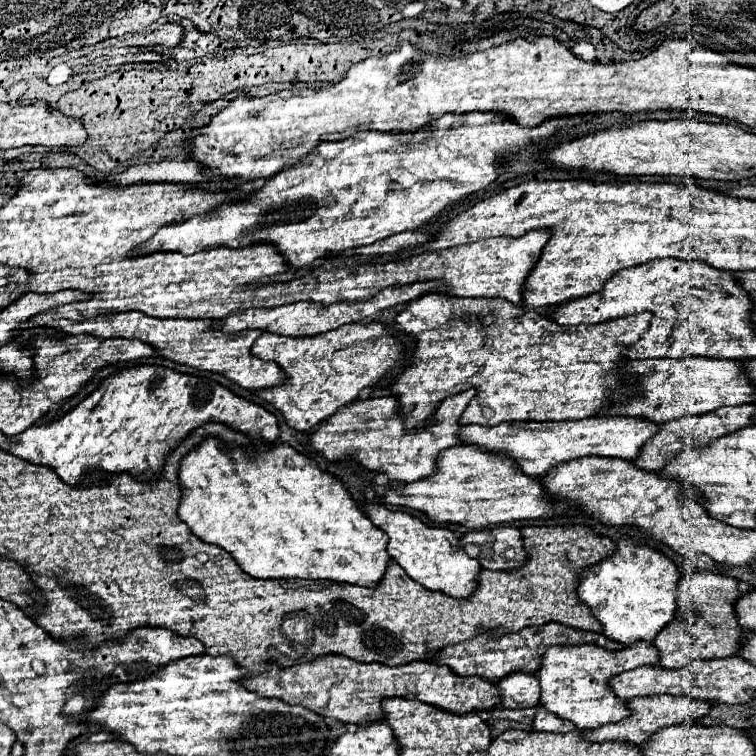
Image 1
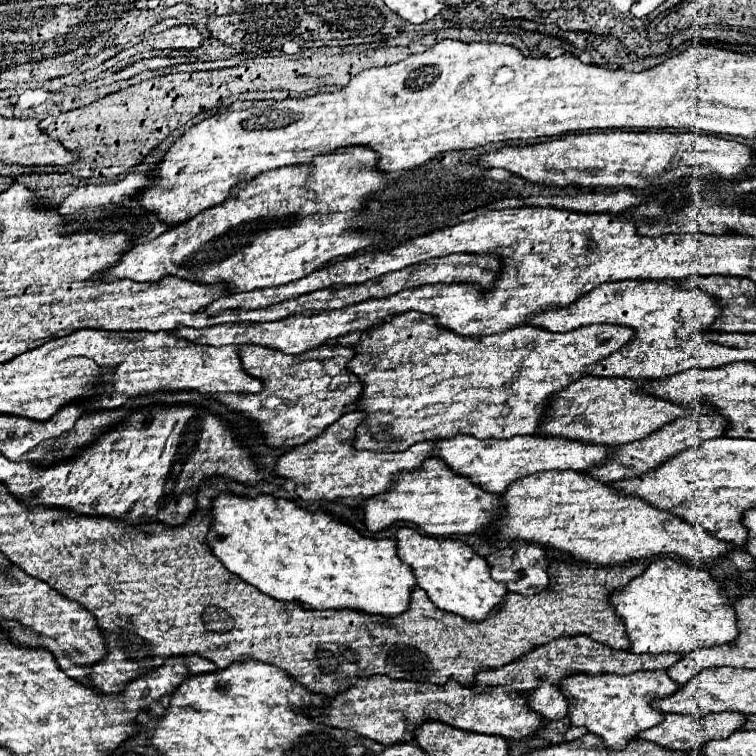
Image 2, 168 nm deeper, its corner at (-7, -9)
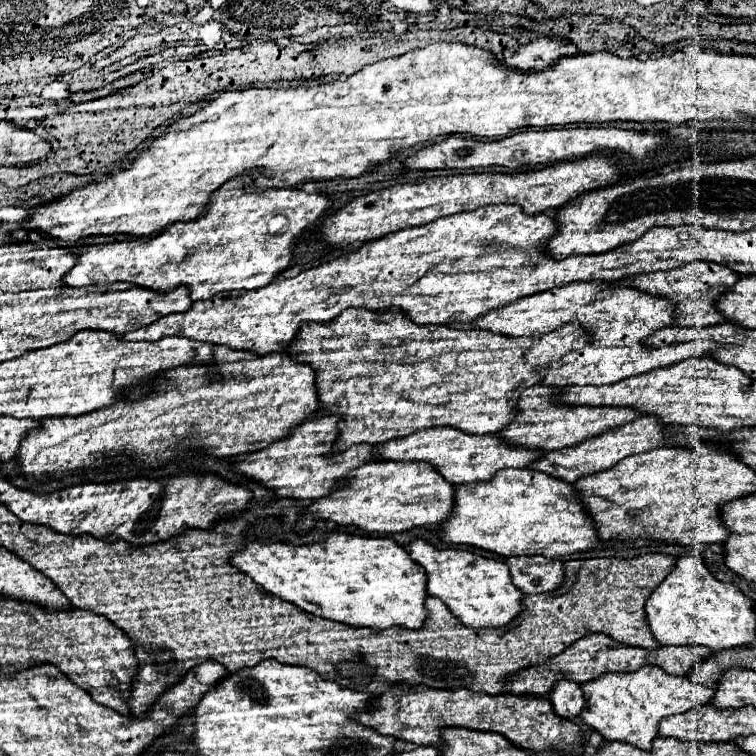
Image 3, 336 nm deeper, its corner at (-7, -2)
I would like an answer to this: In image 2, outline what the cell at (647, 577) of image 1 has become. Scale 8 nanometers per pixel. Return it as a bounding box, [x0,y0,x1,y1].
[611,558,739,654]

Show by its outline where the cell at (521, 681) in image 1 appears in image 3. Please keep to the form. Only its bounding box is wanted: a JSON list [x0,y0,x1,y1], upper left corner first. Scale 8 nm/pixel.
[549,679,585,719]

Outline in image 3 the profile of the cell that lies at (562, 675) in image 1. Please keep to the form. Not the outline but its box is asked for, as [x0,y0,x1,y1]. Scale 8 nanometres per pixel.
[581,665,713,749]

